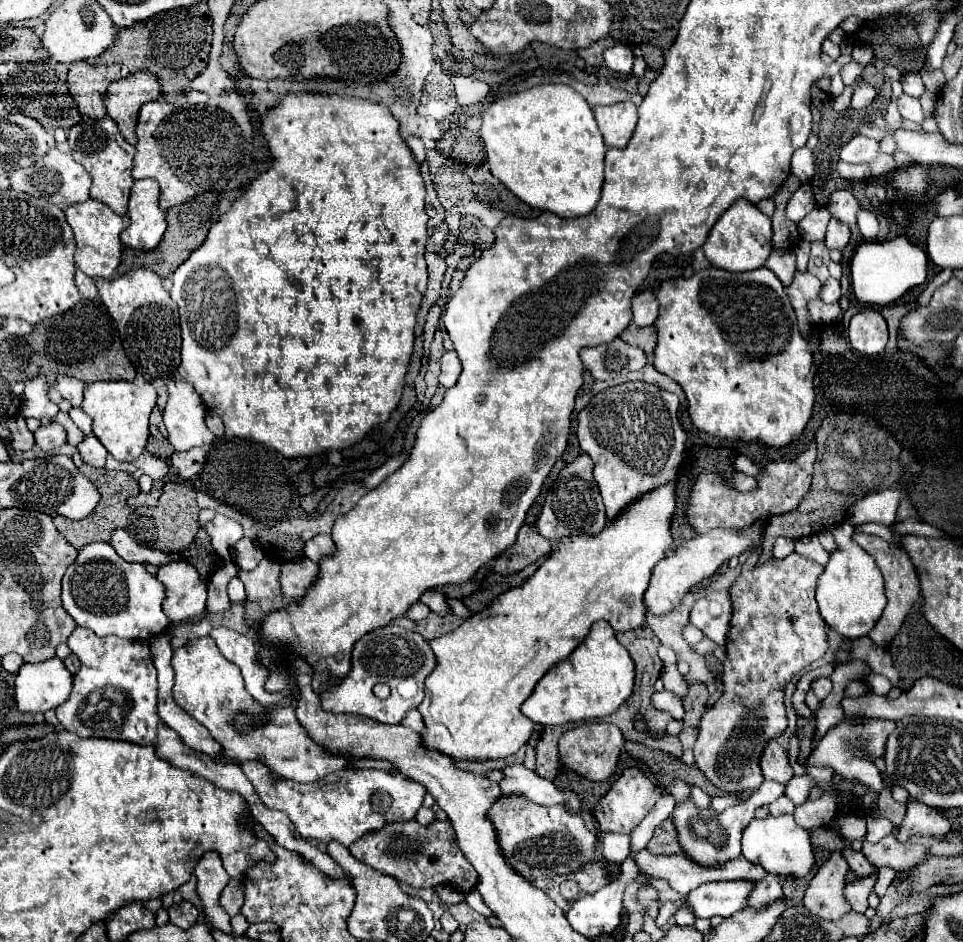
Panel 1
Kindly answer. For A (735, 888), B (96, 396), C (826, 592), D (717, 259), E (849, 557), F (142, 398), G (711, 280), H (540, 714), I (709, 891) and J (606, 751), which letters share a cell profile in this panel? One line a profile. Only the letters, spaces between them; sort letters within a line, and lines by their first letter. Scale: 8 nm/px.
A I
B F
C E
D
G
H
J

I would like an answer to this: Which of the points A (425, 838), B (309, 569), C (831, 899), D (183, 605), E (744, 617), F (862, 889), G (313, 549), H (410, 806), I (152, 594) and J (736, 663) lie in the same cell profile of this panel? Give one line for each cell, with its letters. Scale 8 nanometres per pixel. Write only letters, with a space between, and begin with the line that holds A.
A
B
C
D
E J
F
G
H
I

